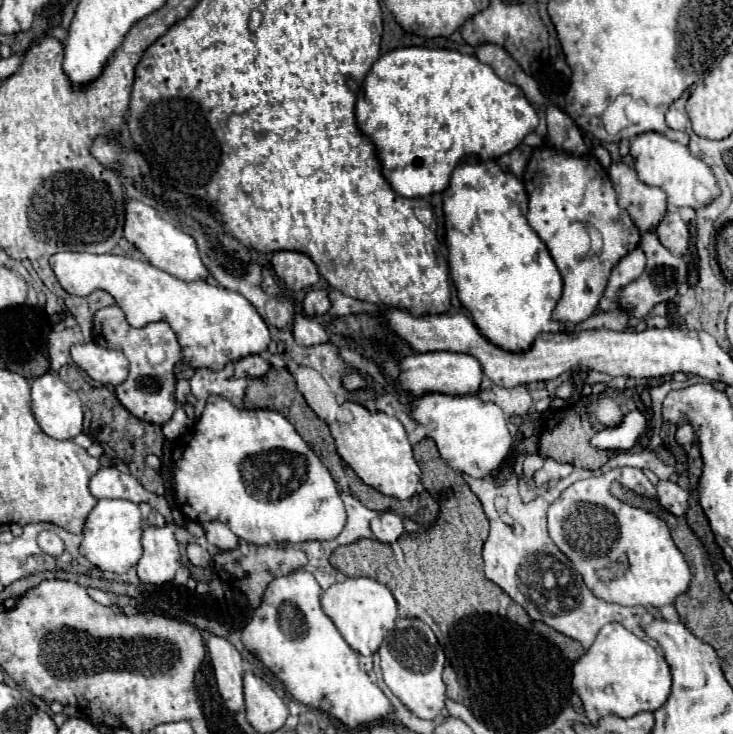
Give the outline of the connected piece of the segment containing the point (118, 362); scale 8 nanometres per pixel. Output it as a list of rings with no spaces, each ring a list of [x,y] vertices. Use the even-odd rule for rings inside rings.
[[[94,342],[74,344],[70,348],[72,360],[96,382],[116,386],[128,376],[128,360],[116,350],[108,350]]]

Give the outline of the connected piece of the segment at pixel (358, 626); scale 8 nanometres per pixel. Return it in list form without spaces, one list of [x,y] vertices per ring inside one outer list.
[[[344,578],[342,582],[336,582],[328,590],[324,590],[320,602],[322,610],[334,622],[344,640],[362,656],[372,656],[374,652],[378,652],[382,640],[398,618],[392,592],[372,578]]]

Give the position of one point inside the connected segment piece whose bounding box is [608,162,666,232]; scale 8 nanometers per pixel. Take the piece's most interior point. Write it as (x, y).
(646, 205)

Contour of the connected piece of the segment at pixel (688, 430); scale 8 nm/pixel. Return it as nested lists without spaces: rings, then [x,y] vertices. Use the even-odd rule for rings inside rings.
[[[688,424],[680,426],[680,428],[678,428],[678,432],[676,432],[676,442],[678,442],[680,446],[692,444],[692,442],[694,442],[694,432],[692,432],[692,426],[688,426]]]

